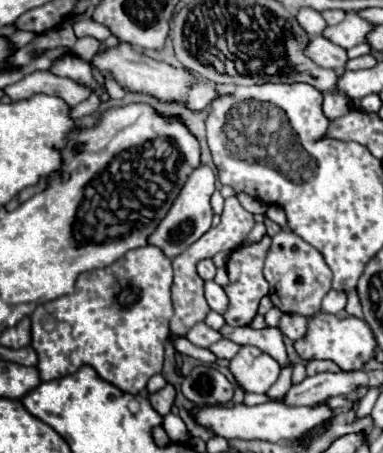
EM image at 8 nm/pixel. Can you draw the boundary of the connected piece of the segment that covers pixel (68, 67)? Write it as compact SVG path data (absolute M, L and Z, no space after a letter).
M66 54L62 56L52 68L50 68L52 74L56 76L64 76L64 78L70 78L90 90L96 90L96 96L102 94L102 86L96 82L96 78L92 76L92 68L86 60L74 56L74 54Z

